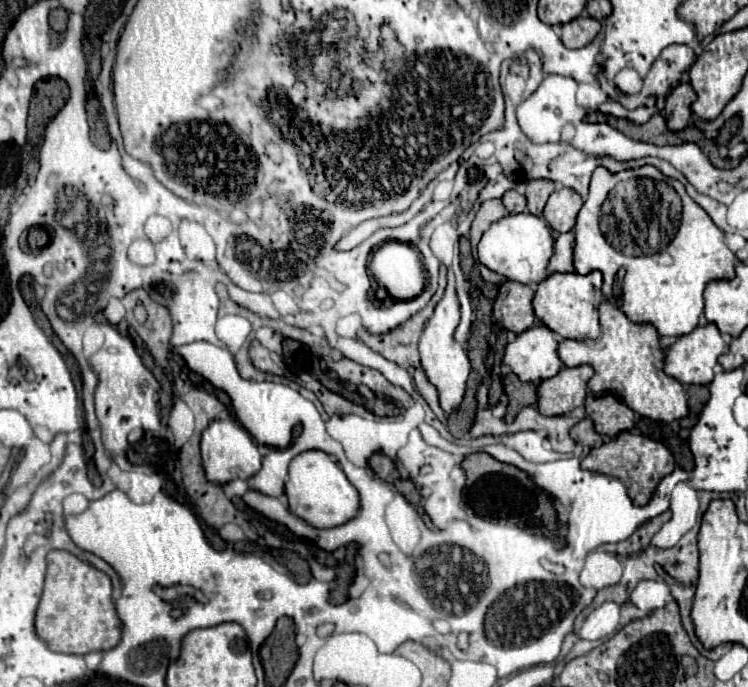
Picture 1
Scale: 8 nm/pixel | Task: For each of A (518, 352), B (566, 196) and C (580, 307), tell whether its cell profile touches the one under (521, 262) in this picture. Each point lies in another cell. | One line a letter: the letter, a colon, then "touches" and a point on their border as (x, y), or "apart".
A: apart
B: touches (548, 225)
C: touches (541, 280)

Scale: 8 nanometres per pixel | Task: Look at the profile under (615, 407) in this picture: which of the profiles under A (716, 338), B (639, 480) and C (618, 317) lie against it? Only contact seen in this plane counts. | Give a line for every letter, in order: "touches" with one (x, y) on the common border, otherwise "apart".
A: apart
B: touches (622, 431)
C: touches (619, 397)

